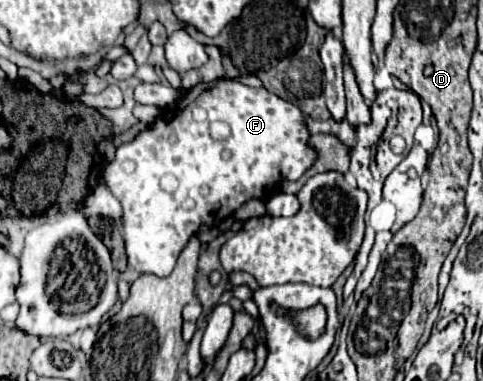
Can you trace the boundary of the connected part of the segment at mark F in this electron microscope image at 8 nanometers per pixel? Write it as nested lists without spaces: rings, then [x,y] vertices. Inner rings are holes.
[[[222,77],[194,85],[174,107],[166,107],[162,113],[164,115],[160,115],[148,129],[140,131],[134,141],[122,143],[116,149],[116,159],[108,163],[104,171],[106,185],[120,199],[124,209],[122,231],[128,265],[132,265],[138,273],[150,273],[156,277],[170,275],[178,255],[184,251],[190,237],[198,235],[202,225],[218,227],[250,199],[256,197],[264,201],[270,191],[278,193],[286,179],[298,181],[318,159],[318,151],[310,145],[312,135],[308,131],[306,113],[270,93],[266,87],[248,87],[238,79]],[[194,105],[204,109],[204,117],[198,119],[194,115]],[[222,151],[230,151],[230,157],[224,159],[220,155]]]

